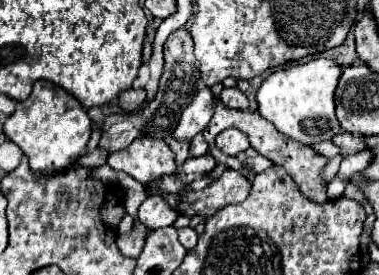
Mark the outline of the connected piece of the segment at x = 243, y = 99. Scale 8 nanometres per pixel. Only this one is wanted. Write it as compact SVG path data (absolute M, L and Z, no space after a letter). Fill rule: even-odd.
M223 88L223 92L219 94L219 100L227 108L235 108L235 110L247 110L249 108L249 100L239 88Z

